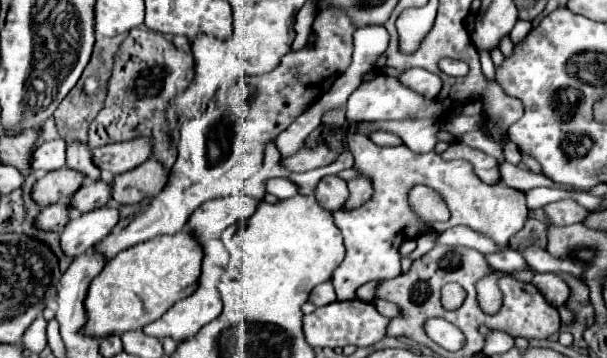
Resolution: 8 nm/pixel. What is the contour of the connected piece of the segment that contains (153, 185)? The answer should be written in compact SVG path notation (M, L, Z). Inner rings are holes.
M147 160L141 166L119 174L115 180L115 196L117 204L137 204L145 198L155 198L169 180L169 170L163 168L157 160Z

